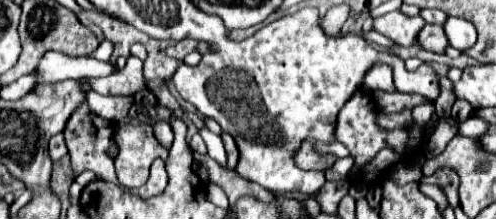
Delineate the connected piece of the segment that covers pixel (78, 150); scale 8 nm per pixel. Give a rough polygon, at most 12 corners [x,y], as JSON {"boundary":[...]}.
{"boundary":[[87,102],[69,118],[65,142],[75,176],[91,170],[119,184],[107,150],[113,122]]}

